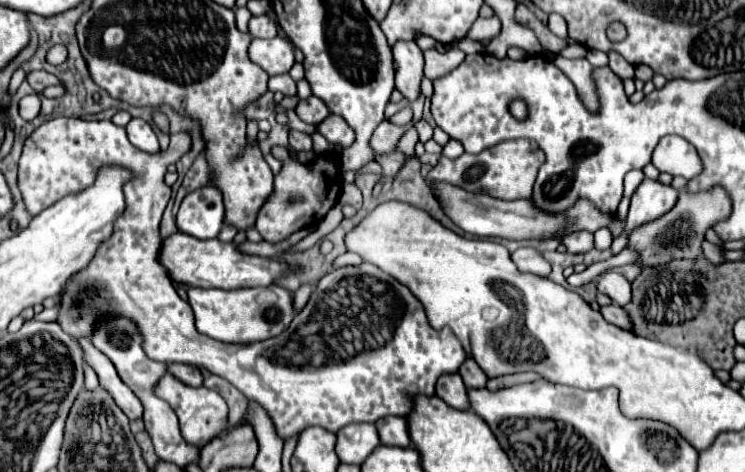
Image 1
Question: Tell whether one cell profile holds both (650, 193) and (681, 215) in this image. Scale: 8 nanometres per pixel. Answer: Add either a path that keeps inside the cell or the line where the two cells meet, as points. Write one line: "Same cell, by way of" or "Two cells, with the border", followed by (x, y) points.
Two cells, with the border (634, 230), (642, 228), (647, 223), (659, 220), (659, 217), (664, 217), (667, 213), (670, 213), (679, 200), (680, 191)

